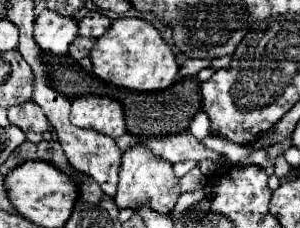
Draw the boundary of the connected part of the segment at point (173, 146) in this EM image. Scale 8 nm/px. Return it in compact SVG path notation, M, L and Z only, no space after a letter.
M130 133L122 135L122 137L116 137L114 139L116 145L120 147L120 151L124 153L126 149L130 147L136 147L136 145L144 145L146 149L150 149L158 159L162 161L168 161L168 163L180 163L180 161L186 161L186 159L194 159L194 161L202 161L202 159L210 159L214 163L220 163L222 161L222 155L212 151L212 149L206 149L192 133L178 133L178 135L170 135L170 137L146 137L146 139L140 139L140 137L134 137Z

